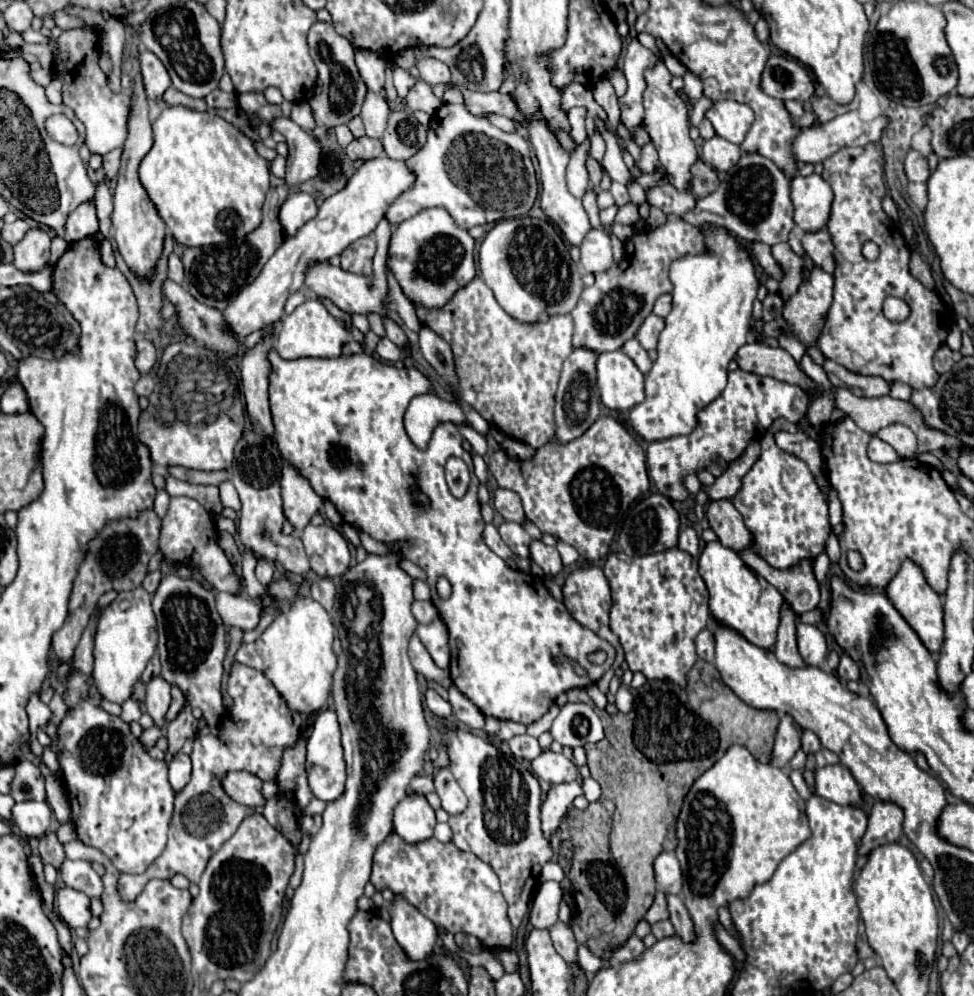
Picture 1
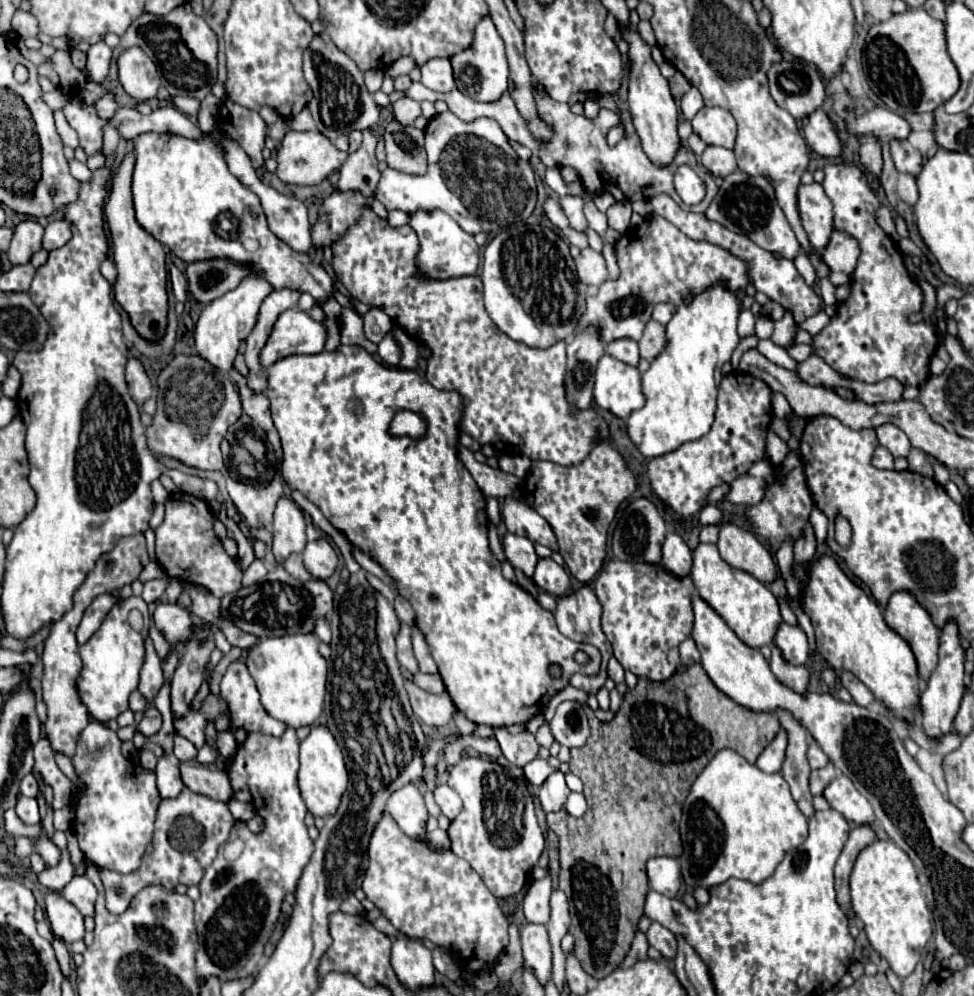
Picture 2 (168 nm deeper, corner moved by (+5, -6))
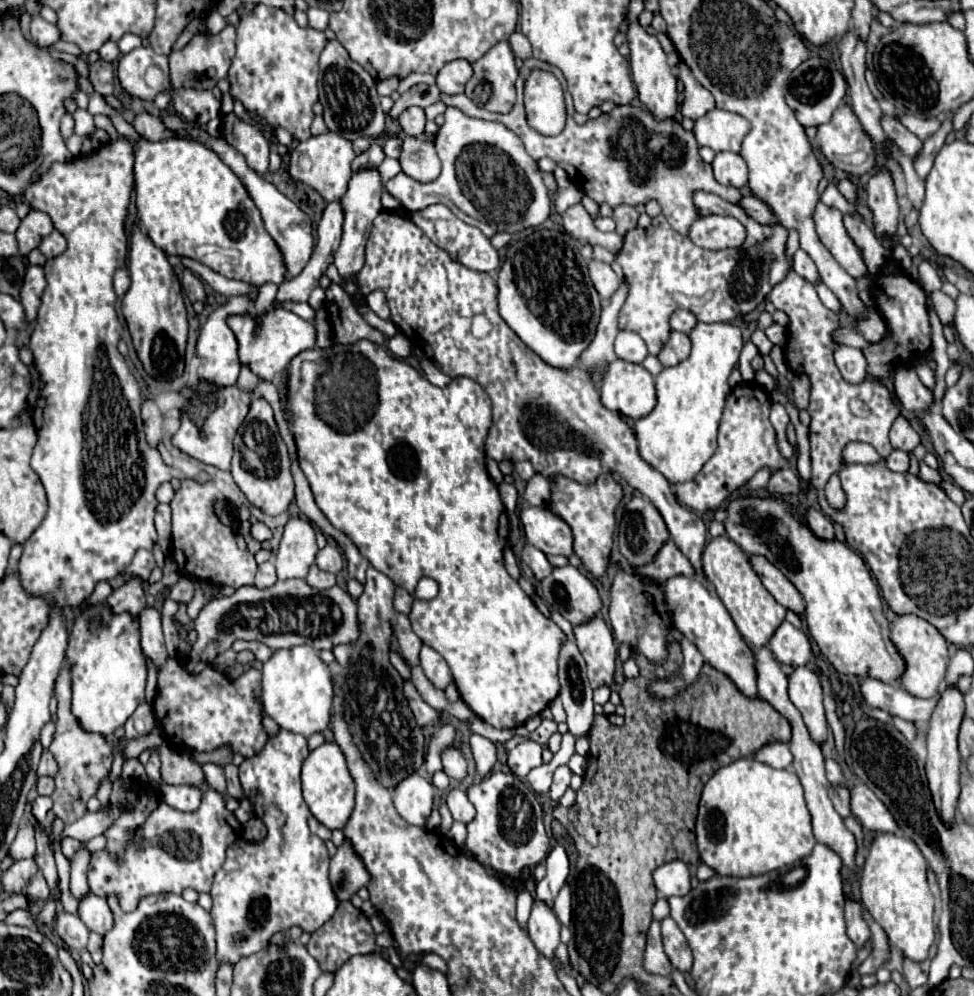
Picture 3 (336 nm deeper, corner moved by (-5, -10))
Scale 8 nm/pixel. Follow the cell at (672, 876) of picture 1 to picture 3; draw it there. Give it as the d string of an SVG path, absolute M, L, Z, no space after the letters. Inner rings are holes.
M673 860L673 862L667 862L667 864L659 866L653 872L653 880L655 880L659 896L663 896L663 898L685 896L691 890L689 868L681 860Z

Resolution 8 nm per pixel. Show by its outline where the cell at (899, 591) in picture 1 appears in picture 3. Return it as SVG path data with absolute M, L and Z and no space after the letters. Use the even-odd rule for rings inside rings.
M905 614L905 616L899 616L897 622L893 624L891 642L899 650L905 662L905 672L899 678L899 686L917 698L933 698L939 690L939 684L945 678L945 668L949 660L947 640L929 622L917 618L915 614Z

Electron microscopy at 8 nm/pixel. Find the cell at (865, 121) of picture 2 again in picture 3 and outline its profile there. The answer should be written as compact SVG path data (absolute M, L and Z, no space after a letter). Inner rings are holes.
M901 116L899 118L907 130L911 130L915 136L919 136L921 140L929 138L931 134L935 134L941 126L941 120L939 118L915 118L915 116Z

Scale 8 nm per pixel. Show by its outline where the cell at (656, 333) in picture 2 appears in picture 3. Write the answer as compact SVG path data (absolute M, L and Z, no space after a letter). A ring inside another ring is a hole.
M671 332L669 342L663 346L663 350L659 352L659 362L663 366L677 366L679 362L683 362L691 352L691 338L689 334L683 332Z

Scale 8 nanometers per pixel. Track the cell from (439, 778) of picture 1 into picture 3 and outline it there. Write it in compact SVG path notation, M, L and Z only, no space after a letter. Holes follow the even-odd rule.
M455 788L455 790L451 790L447 794L447 806L449 806L449 812L453 814L453 818L459 820L459 822L469 824L475 818L473 804L469 802L467 794L463 790L459 790L459 788Z

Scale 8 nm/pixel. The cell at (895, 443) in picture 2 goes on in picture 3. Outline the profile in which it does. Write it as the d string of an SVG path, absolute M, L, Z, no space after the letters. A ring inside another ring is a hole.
M905 416L895 418L895 422L891 426L891 432L889 432L889 438L891 438L893 448L905 450L905 452L911 452L921 442L917 430L909 424L909 420Z

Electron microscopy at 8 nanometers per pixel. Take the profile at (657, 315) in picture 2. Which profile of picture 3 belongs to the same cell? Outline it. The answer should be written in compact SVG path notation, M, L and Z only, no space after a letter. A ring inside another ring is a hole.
M675 310L671 314L671 328L673 330L677 330L677 332L691 332L695 326L697 326L697 318L689 310Z

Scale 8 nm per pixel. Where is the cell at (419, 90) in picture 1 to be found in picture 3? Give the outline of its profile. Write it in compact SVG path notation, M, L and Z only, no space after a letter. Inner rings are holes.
M407 108L399 118L399 124L407 136L421 136L425 130L425 112L423 108Z

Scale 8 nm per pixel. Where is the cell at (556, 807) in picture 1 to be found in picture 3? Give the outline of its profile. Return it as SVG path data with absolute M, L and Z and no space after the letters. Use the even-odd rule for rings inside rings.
M559 766L557 770L555 770L555 774L553 774L553 784L551 784L551 800L559 800L563 794L565 794L565 790L569 788L569 782L571 782L571 776L573 776L573 772L569 770L569 766Z

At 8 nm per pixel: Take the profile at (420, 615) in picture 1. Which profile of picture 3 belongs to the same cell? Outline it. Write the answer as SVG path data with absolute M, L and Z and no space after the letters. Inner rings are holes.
M395 588L393 606L395 606L395 610L397 610L397 612L407 614L407 612L411 610L411 602L413 602L413 598L409 596L409 592L407 592L407 590L403 590L403 588Z

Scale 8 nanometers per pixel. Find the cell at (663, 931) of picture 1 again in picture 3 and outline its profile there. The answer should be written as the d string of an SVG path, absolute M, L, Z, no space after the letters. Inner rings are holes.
M667 916L661 922L661 932L663 932L663 944L665 944L665 954L669 956L673 968L681 970L681 972L689 972L693 966L693 954L691 948L683 936L683 932L679 930L677 922Z

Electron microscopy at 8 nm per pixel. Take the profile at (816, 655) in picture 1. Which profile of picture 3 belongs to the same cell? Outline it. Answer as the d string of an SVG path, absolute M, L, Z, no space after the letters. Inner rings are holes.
M787 620L781 622L781 626L775 630L767 646L781 664L791 664L795 668L805 666L813 656L809 638Z

